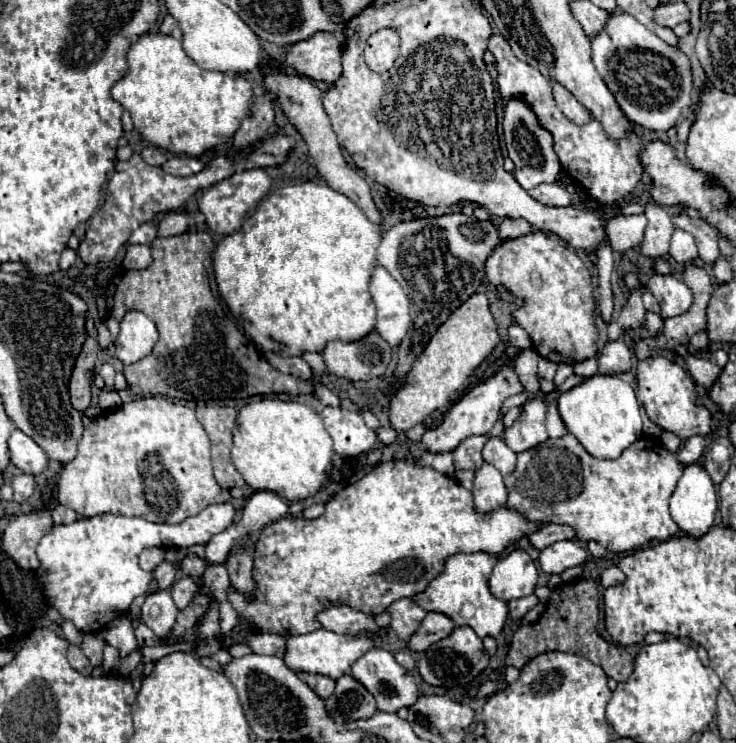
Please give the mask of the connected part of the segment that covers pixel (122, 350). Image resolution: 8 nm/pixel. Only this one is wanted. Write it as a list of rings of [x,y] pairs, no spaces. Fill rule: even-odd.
[[[130,310],[120,320],[120,334],[116,338],[116,356],[124,364],[138,362],[148,356],[158,340],[156,324],[142,312]]]

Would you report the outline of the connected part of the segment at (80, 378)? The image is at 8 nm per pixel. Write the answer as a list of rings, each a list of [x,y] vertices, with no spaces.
[[[88,336],[72,370],[68,392],[70,392],[70,402],[76,410],[86,410],[90,406],[90,376],[96,364],[96,352],[98,352],[98,342]]]

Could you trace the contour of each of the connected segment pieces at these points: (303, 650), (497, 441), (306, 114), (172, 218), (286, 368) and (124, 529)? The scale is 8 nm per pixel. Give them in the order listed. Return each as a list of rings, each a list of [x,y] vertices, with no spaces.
[[[314,630],[302,636],[286,636],[286,650],[282,654],[284,664],[294,672],[308,672],[308,674],[324,674],[330,678],[340,678],[350,672],[350,666],[360,654],[366,654],[372,648],[372,640],[368,636],[340,636],[330,630]]]
[[[490,438],[482,450],[482,456],[488,464],[496,466],[502,476],[508,476],[516,468],[516,454],[504,444],[502,438]]]
[[[266,70],[264,74],[264,84],[266,84],[266,90],[274,92],[278,96],[278,102],[284,110],[284,114],[288,116],[288,120],[296,126],[296,130],[302,134],[304,142],[308,144],[308,150],[310,150],[310,156],[314,158],[314,164],[318,168],[318,174],[326,180],[326,184],[330,188],[334,188],[336,192],[342,192],[346,194],[356,206],[360,206],[360,210],[364,210],[364,214],[380,224],[380,212],[376,210],[374,202],[372,202],[372,196],[370,196],[370,188],[368,188],[368,182],[364,180],[364,176],[356,174],[344,160],[342,156],[342,150],[336,142],[336,134],[330,126],[330,120],[328,114],[324,112],[324,92],[318,90],[312,80],[308,78],[302,78],[302,76],[286,76],[278,70]]]
[[[168,212],[162,218],[160,226],[158,226],[158,236],[162,236],[162,238],[178,236],[178,234],[186,232],[190,224],[198,224],[202,220],[204,220],[204,216],[200,212],[194,214],[194,216],[186,216],[186,214],[178,214],[178,212]]]
[[[266,352],[264,358],[268,358],[268,362],[276,366],[280,372],[286,372],[286,374],[292,374],[304,380],[312,378],[312,368],[298,356],[278,356],[274,352]]]
[[[230,502],[212,504],[206,510],[202,510],[196,516],[186,518],[182,524],[154,524],[144,518],[126,518],[126,516],[114,516],[114,514],[100,514],[96,518],[84,518],[76,520],[74,524],[66,526],[54,526],[44,538],[40,540],[36,554],[40,558],[40,568],[36,570],[38,576],[42,576],[46,596],[50,604],[68,620],[74,622],[74,626],[82,632],[98,632],[106,626],[108,620],[122,616],[128,612],[132,600],[146,592],[152,574],[144,572],[138,566],[138,554],[146,546],[158,546],[158,548],[170,548],[170,546],[194,546],[194,544],[206,544],[214,534],[226,530],[232,524],[234,518],[234,506]]]

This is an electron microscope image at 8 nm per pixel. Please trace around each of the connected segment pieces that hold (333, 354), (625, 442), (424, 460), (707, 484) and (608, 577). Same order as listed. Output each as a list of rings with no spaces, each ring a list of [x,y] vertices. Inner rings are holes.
[[[372,330],[362,340],[332,340],[320,354],[330,374],[358,382],[382,376],[390,364],[392,348],[376,330]]]
[[[592,376],[558,398],[560,416],[580,444],[594,458],[618,458],[624,448],[642,436],[642,414],[634,388],[618,376]]]
[[[424,452],[424,456],[418,462],[424,466],[432,466],[434,470],[442,472],[444,476],[452,476],[456,470],[452,452]]]
[[[686,466],[670,498],[672,520],[686,536],[702,538],[714,526],[716,508],[716,488],[704,466]]]
[[[612,566],[612,568],[608,568],[608,570],[604,570],[604,572],[602,572],[600,582],[602,582],[602,586],[604,586],[604,588],[608,588],[608,586],[614,586],[614,584],[624,582],[624,578],[626,578],[626,576],[624,576],[616,566]]]

